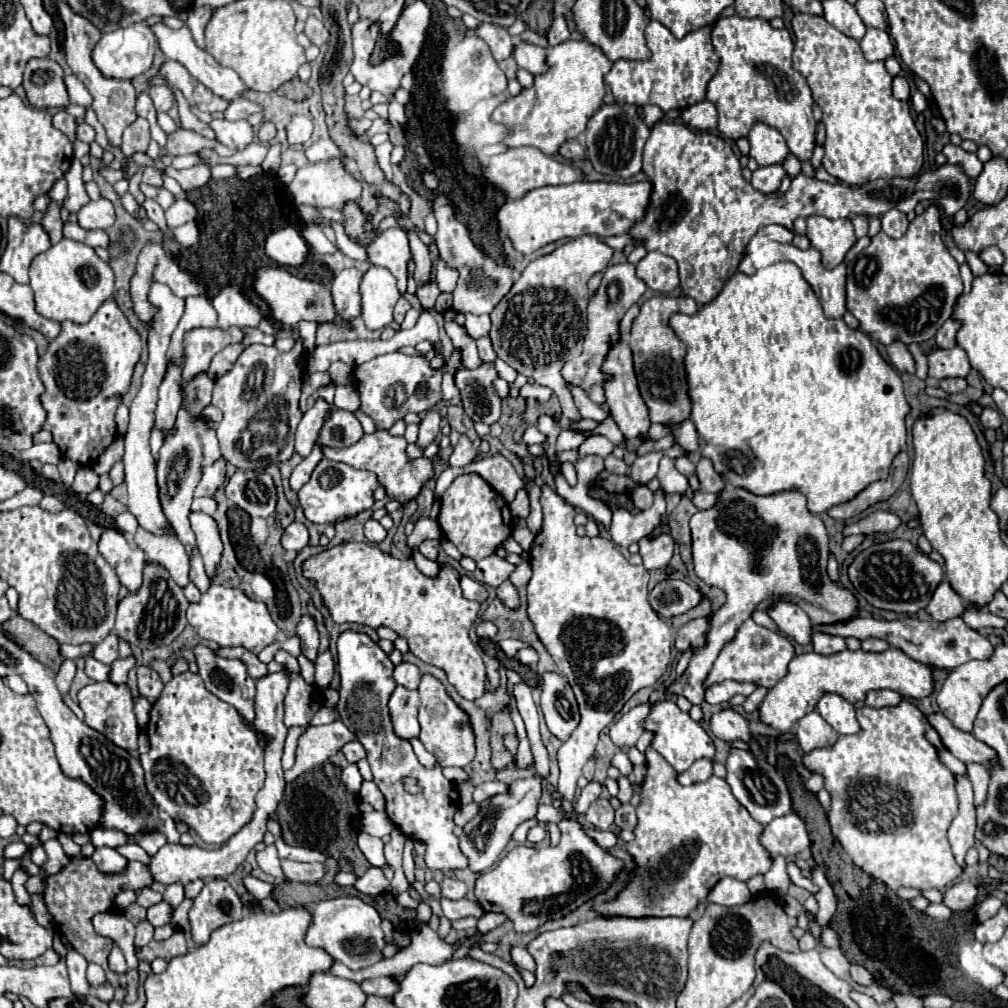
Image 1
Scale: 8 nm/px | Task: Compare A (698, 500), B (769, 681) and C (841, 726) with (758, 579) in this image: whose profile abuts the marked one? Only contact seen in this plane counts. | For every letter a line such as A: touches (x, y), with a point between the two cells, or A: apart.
A: touches (709, 507)
B: touches (722, 648)
C: apart

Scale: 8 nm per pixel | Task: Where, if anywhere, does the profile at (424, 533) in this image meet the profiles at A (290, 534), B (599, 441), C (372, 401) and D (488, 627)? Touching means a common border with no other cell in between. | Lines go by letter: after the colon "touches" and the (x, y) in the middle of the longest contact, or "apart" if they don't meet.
A: apart
B: apart
C: apart
D: apart

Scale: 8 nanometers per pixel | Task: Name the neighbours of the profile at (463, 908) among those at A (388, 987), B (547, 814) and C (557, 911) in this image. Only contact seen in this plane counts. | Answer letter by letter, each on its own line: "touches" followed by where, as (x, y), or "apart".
A: apart
B: apart
C: touches (480, 906)

